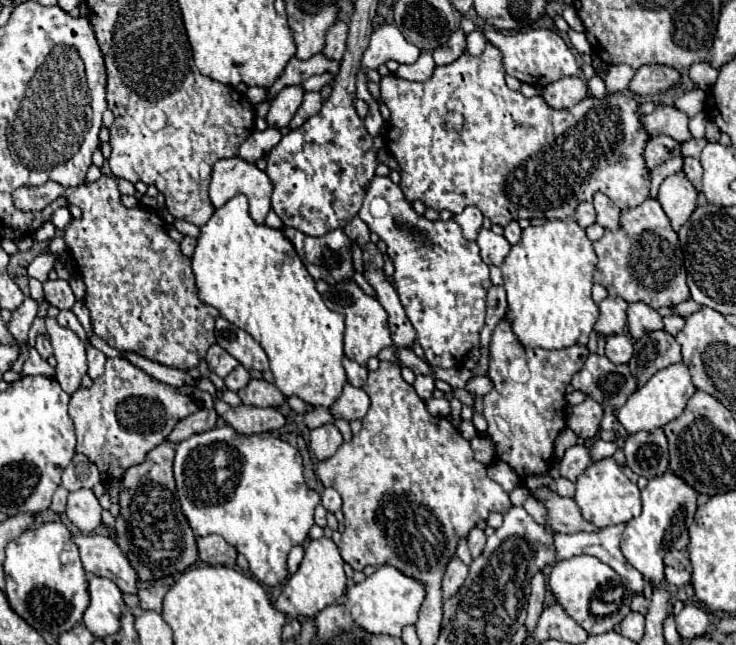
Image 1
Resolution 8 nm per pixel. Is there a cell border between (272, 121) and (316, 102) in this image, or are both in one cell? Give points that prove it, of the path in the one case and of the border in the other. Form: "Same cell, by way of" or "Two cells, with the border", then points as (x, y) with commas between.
Two cells, with the border (288, 127), (297, 109), (301, 106), (306, 92)

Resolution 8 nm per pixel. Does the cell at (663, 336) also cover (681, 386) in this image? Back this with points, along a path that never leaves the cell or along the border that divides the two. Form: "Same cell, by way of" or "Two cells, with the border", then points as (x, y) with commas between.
Two cells, with the border (638, 388), (643, 387), (657, 371), (670, 367), (675, 363), (680, 363), (682, 360)

